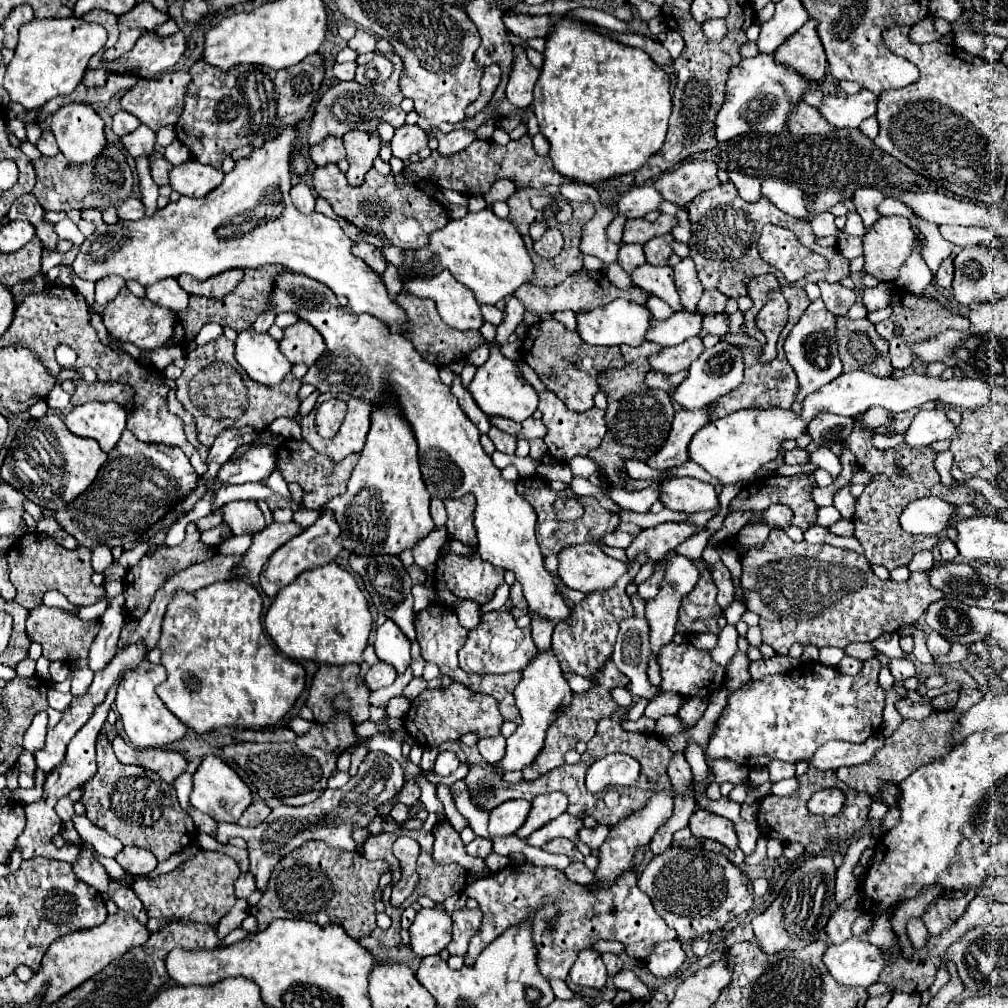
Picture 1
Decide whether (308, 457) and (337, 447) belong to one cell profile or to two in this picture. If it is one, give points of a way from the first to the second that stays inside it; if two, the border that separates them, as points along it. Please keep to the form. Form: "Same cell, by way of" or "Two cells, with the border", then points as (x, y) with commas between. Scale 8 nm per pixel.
Two cells, with the border (303, 441), (312, 446), (316, 452), (329, 456), (337, 463), (345, 460), (350, 454), (360, 453)

